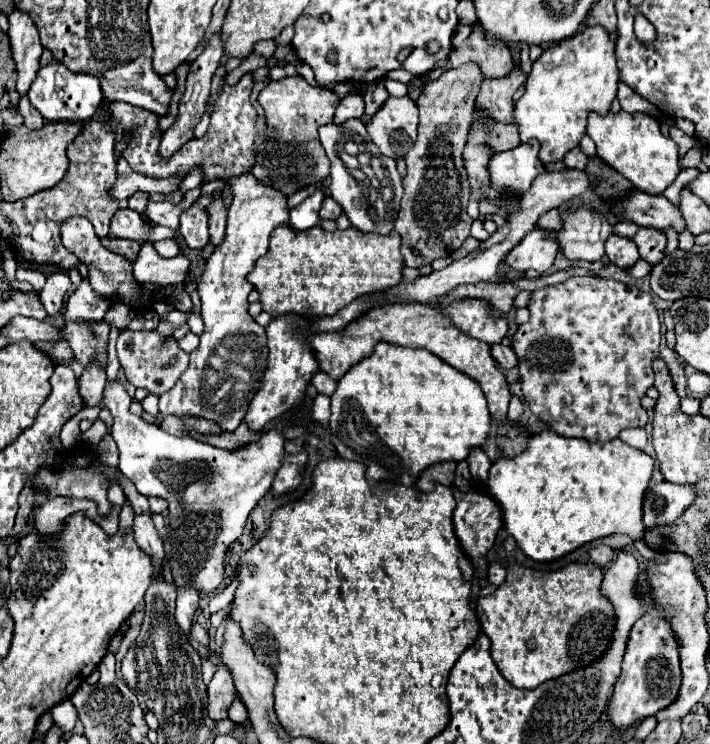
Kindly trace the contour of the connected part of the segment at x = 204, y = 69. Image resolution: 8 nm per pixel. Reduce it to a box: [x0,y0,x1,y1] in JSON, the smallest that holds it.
[158,34,222,158]

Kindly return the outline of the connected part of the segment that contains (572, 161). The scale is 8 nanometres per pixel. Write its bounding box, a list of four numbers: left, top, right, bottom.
[564,146,588,170]

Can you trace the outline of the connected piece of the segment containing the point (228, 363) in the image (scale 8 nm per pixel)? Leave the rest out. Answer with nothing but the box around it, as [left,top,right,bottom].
[160,174,290,432]

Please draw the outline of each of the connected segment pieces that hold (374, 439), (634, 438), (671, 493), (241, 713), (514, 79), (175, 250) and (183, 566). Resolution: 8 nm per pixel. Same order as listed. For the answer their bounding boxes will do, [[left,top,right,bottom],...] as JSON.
[[330,342,490,486],[618,428,646,450],[644,482,694,528],[228,700,248,724],[476,66,526,124],[154,239,180,259],[60,378,284,592]]

